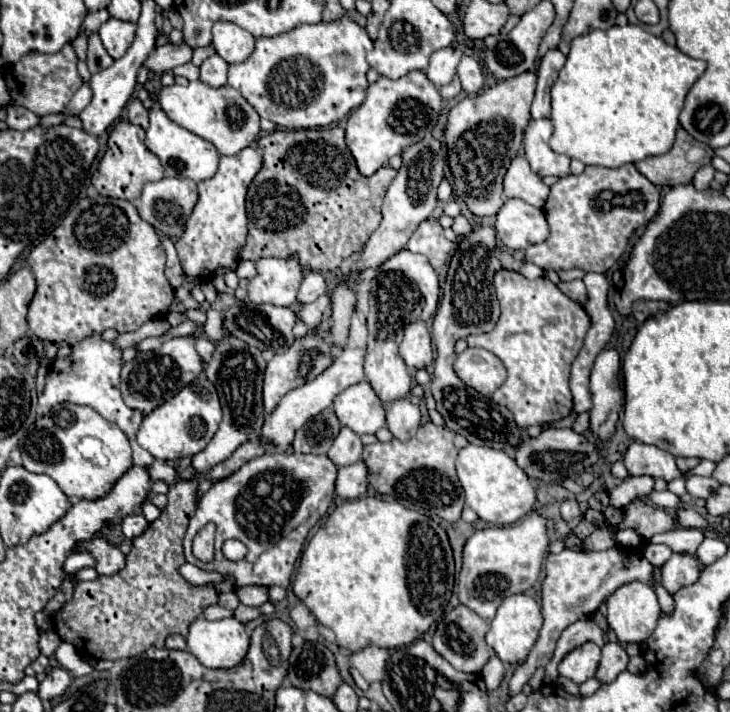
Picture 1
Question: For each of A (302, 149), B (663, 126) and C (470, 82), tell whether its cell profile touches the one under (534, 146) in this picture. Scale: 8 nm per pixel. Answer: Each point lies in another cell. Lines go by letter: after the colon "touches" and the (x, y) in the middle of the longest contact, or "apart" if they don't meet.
A: apart
B: touches (551, 147)
C: apart

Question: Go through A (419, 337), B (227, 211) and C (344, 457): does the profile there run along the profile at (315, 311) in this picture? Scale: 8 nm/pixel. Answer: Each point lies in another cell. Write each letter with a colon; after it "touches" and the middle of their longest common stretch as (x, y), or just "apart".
A: apart
B: apart
C: apart

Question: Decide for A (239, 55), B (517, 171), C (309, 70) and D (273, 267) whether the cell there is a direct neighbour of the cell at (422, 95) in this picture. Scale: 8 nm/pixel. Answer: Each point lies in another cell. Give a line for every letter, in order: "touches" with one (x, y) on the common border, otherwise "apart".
A: apart
B: apart
C: touches (359, 104)
D: apart

